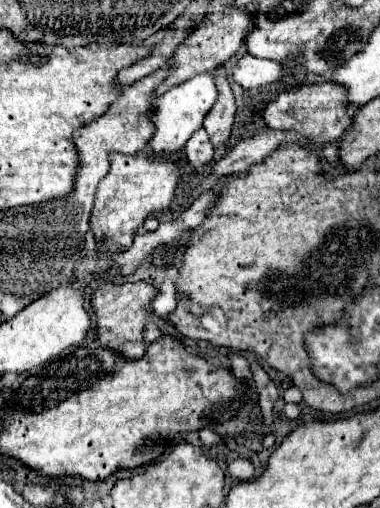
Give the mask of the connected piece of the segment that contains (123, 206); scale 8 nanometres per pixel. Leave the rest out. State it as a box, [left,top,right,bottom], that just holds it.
[90,152,180,250]

